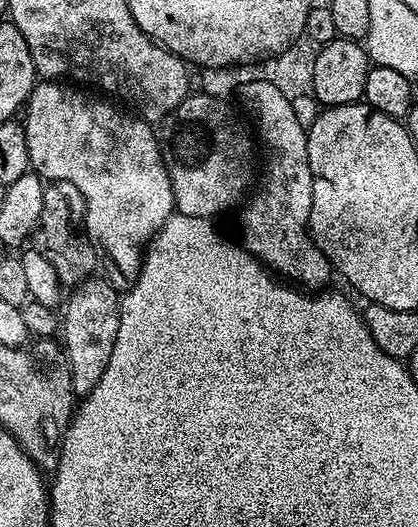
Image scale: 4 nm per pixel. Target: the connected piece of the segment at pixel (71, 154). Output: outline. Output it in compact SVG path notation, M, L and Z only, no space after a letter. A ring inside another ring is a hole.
M38 81L35 82L34 88L31 90L28 100L28 109L26 119L24 118L24 126L26 128L26 136L28 137L28 153L30 154L31 168L37 174L41 175L43 180L53 181L63 179L64 181L72 181L72 185L76 185L76 189L80 189L80 193L84 193L86 198L86 222L84 224L85 234L89 235L91 240L96 244L97 250L103 256L110 258L110 263L123 275L127 281L133 281L138 278L138 273L142 269L142 260L150 246L151 239L158 234L164 224L166 224L171 215L175 214L174 194L172 193L172 185L170 184L170 174L166 172L164 162L163 148L158 148L158 139L154 136L155 128L147 123L141 117L135 117L133 114L125 115L122 111L117 111L113 107L113 102L102 99L89 99L86 95L81 95L73 86L67 85L62 81Z

